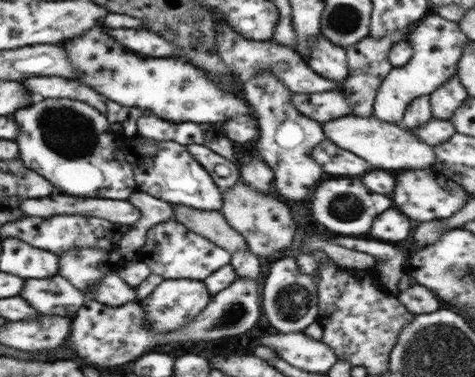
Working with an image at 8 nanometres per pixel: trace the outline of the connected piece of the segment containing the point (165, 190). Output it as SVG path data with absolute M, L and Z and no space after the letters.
M158 142L156 146L140 144L136 154L135 182L141 192L148 192L160 200L171 204L182 204L198 210L218 210L222 208L222 193L212 180L210 173L188 154L186 146L178 142Z

